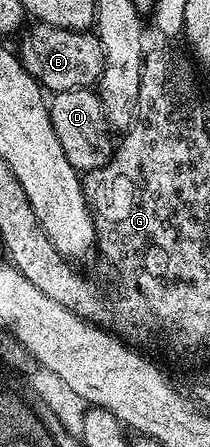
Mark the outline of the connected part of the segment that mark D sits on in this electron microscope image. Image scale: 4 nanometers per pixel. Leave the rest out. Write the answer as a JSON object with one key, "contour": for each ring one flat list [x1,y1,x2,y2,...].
{"contour":[[93,87,73,88,67,92,53,93,48,107,52,130,56,130,60,146,64,146,64,158,72,162,72,166,79,174,103,168,113,158,116,140,110,137,112,135,110,123,106,120,104,106]]}

